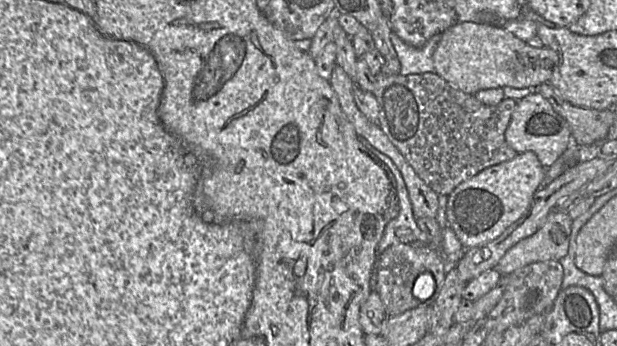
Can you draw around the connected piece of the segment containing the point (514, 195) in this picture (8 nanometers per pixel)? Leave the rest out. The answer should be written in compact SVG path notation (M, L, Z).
M526 151L518 153L514 158L487 167L460 183L447 195L446 218L448 227L455 233L464 248L473 248L498 238L507 228L519 220L527 211L535 192L542 187L546 174L535 153Z

